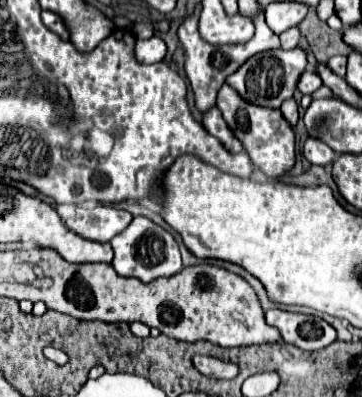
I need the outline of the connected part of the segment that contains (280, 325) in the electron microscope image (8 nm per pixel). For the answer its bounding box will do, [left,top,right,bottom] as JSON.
[265,309,337,351]

